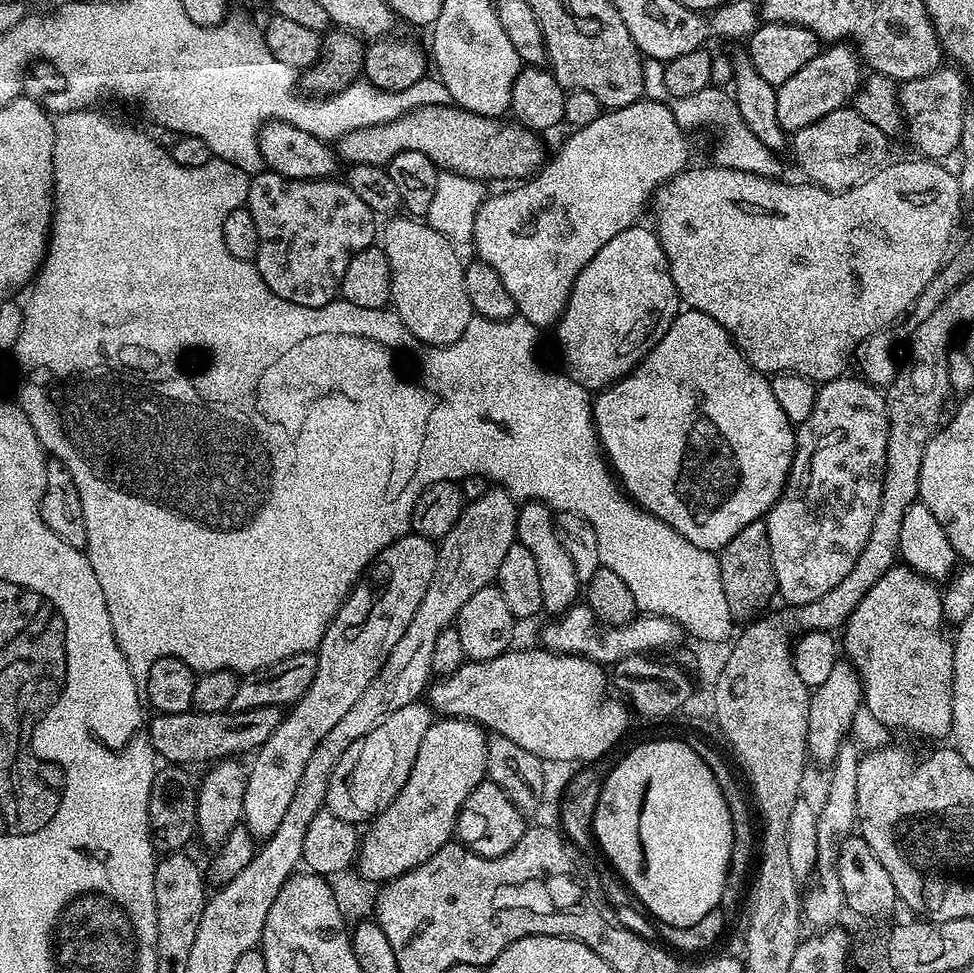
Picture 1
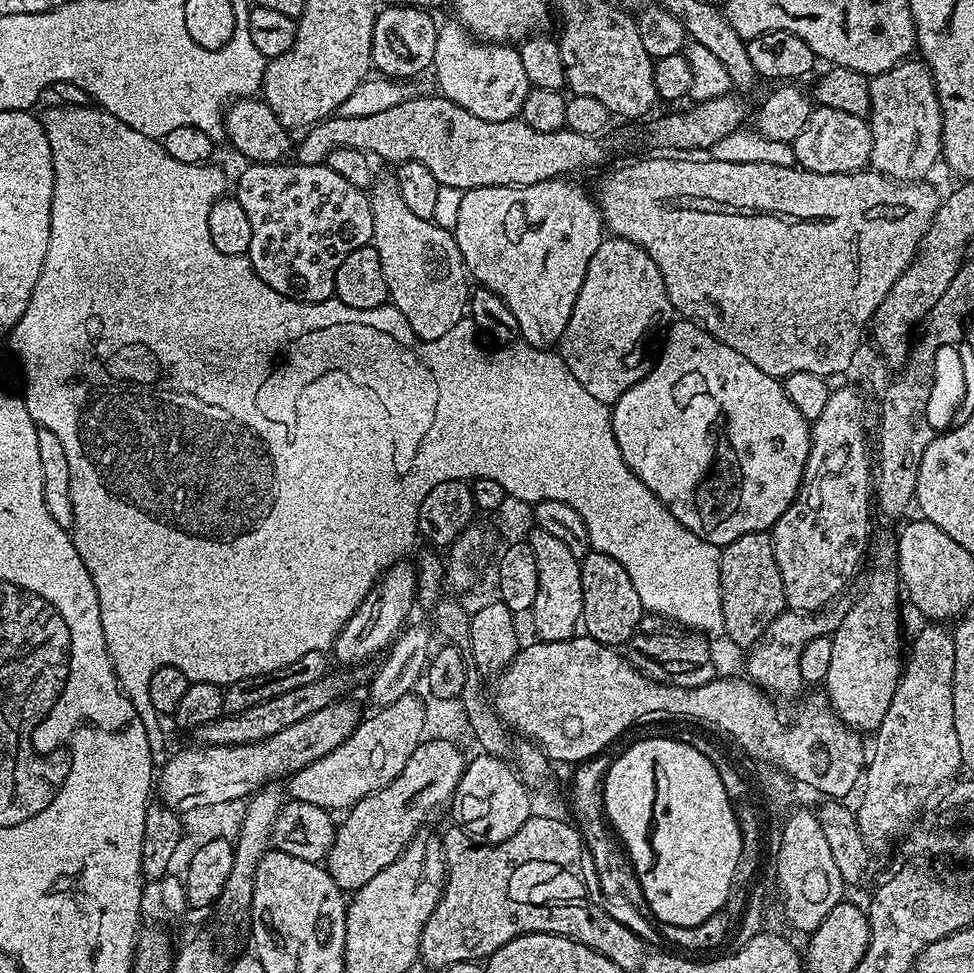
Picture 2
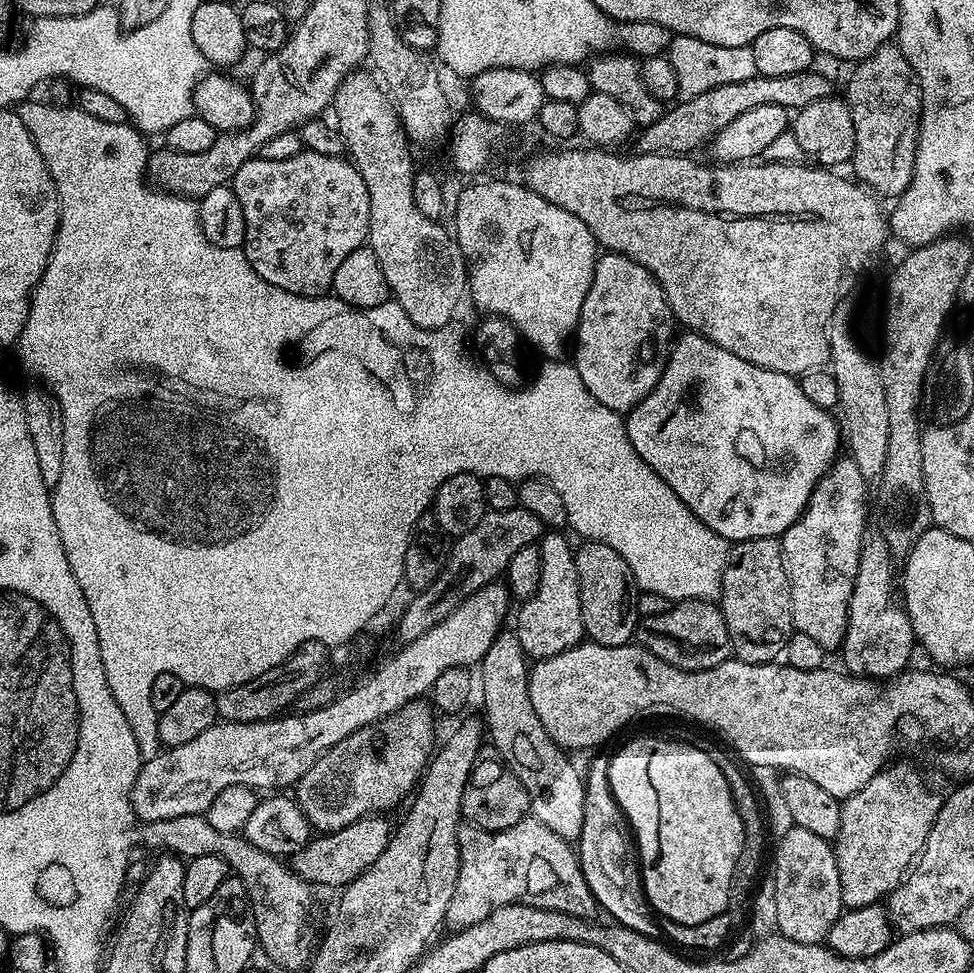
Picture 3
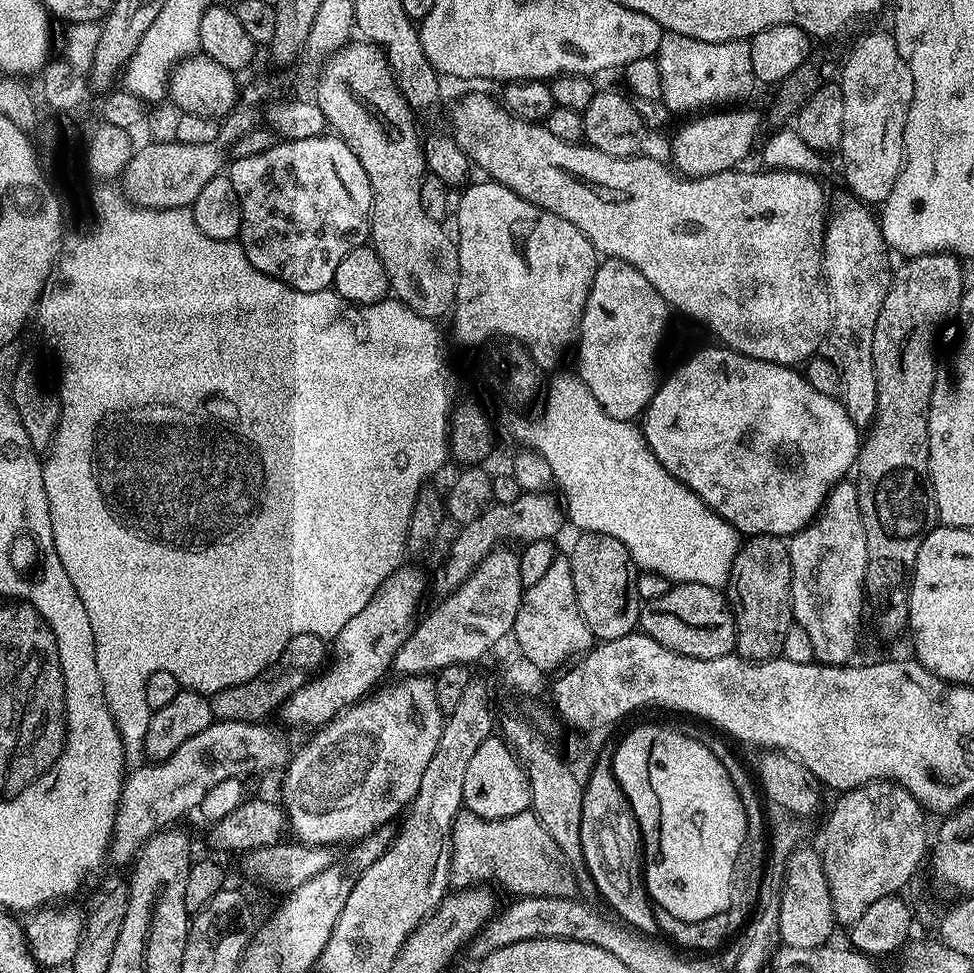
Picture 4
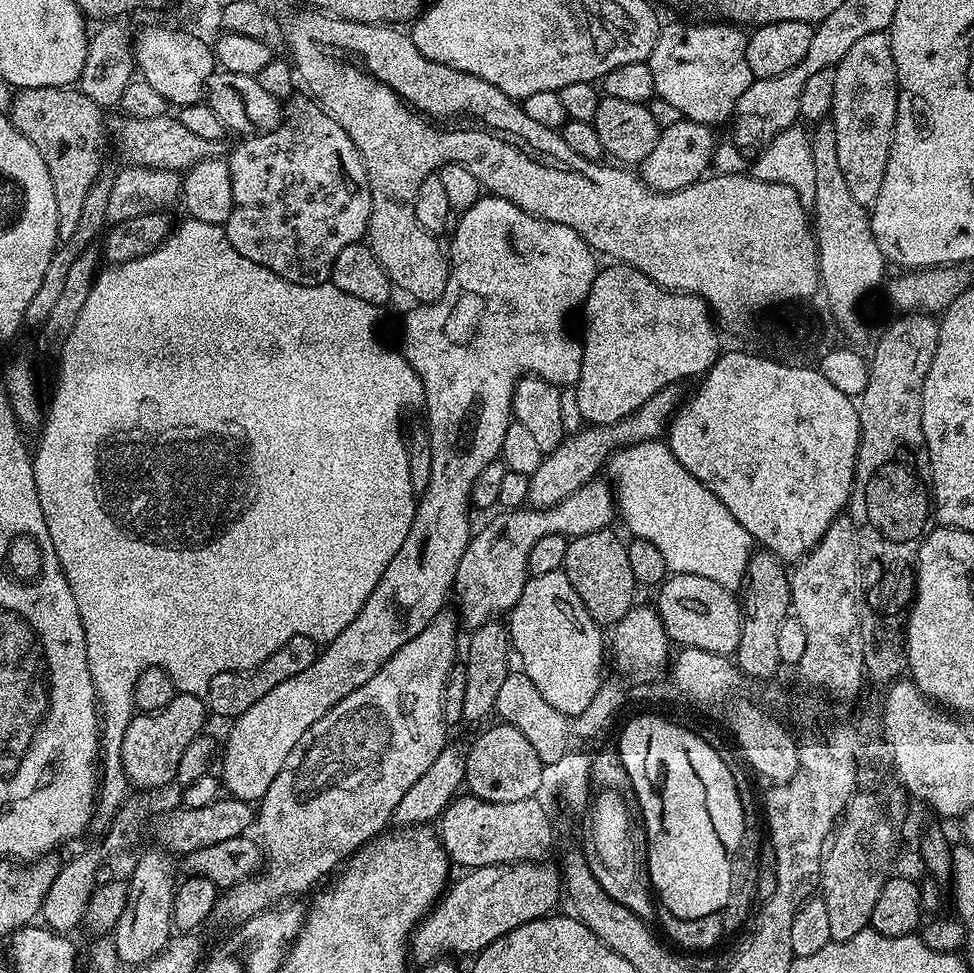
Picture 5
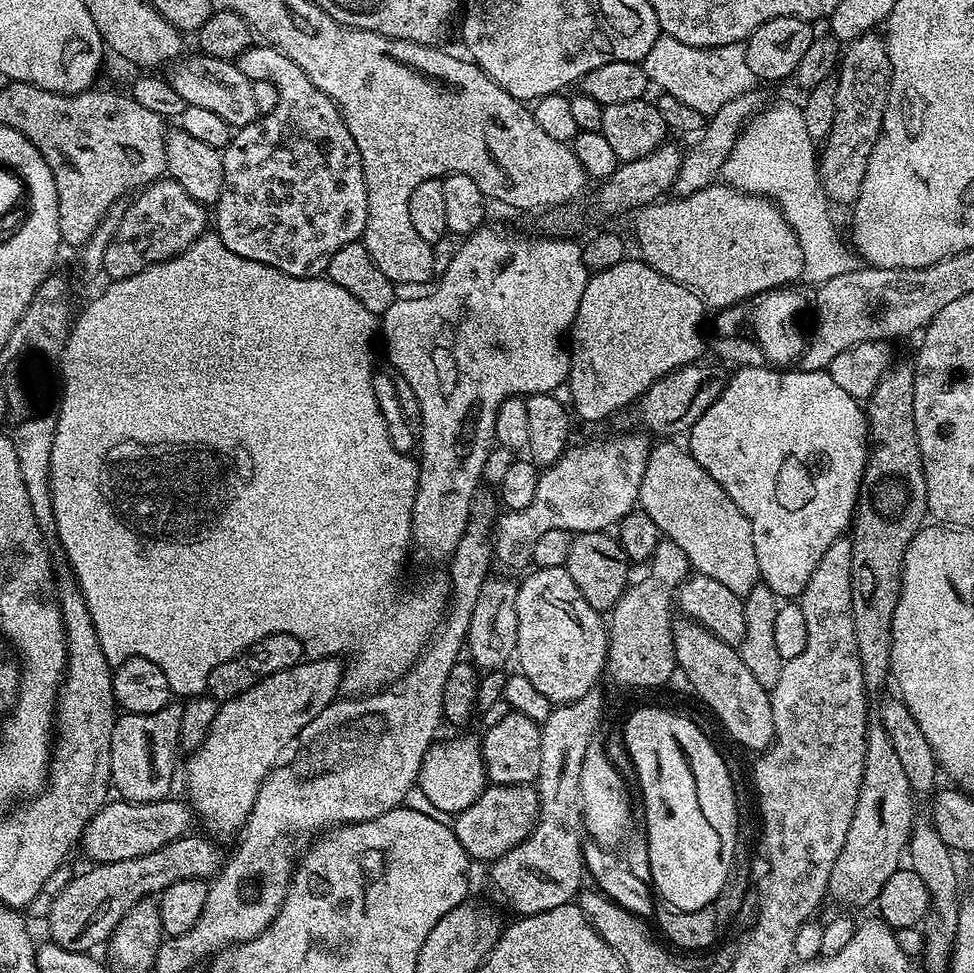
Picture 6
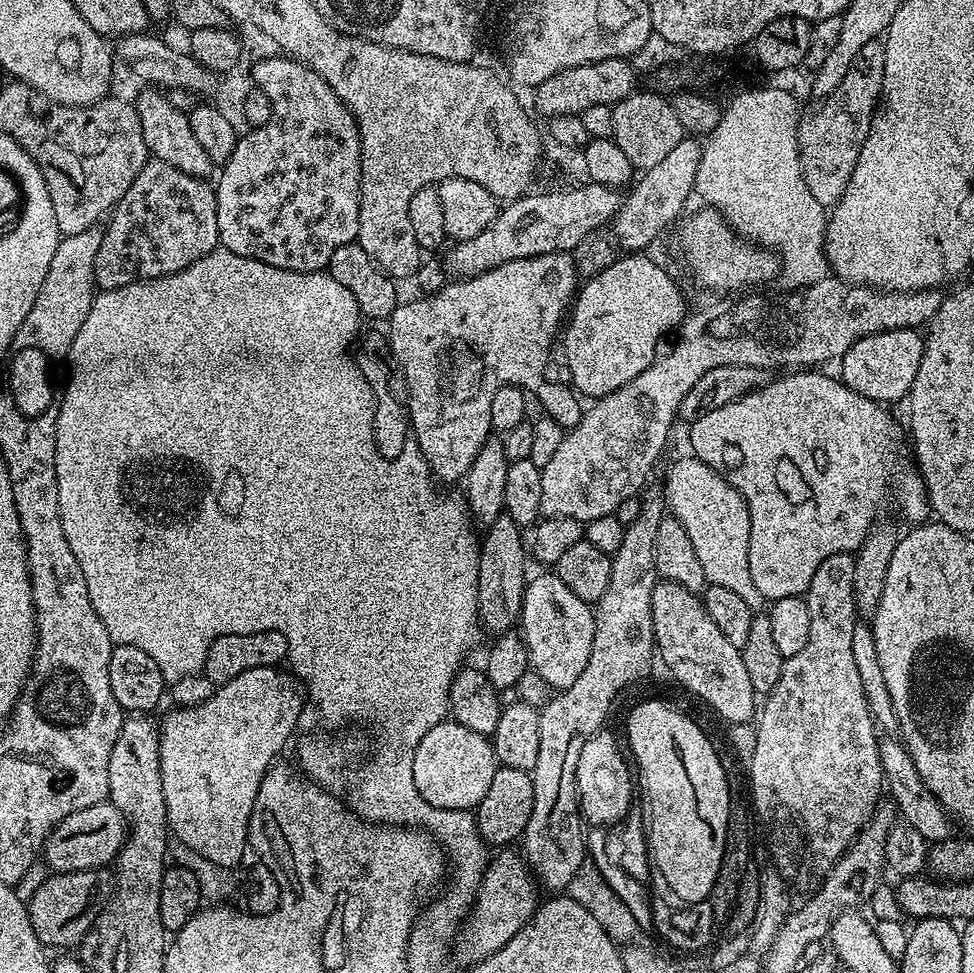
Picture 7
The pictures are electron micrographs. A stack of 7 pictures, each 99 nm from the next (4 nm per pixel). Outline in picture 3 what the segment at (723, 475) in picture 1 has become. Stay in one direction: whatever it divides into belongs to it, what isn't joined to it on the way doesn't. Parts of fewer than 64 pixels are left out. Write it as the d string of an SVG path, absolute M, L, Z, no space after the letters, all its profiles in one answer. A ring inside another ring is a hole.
M685 331L684 337L677 342L672 348L672 353L669 351L666 356L666 363L664 366L664 372L660 375L660 380L654 386L654 390L650 394L646 394L646 398L642 398L642 402L638 402L638 406L633 408L631 412L626 416L626 427L628 430L628 437L630 442L634 446L634 450L644 459L646 466L650 466L658 474L658 478L662 478L662 482L666 482L666 486L670 486L670 490L674 490L674 494L678 494L678 498L682 498L682 502L693 512L694 515L699 518L702 523L705 524L710 530L714 530L720 535L723 540L729 542L735 542L738 540L749 540L750 538L762 538L763 536L775 536L777 538L783 536L785 530L791 526L797 518L804 512L804 507L808 505L808 499L810 494L814 490L814 486L818 486L818 482L828 472L829 468L836 463L838 459L838 453L842 448L842 428L836 420L832 417L833 413L829 409L822 406L814 406L814 402L810 402L810 398L806 398L806 394L802 394L802 386L799 379L795 376L787 376L781 372L775 372L774 370L766 370L762 366L754 366L754 362L746 362L746 358L738 358L738 354L730 354L730 350L722 350L722 346L718 346L714 342L710 342L705 336L700 336L696 332Z

